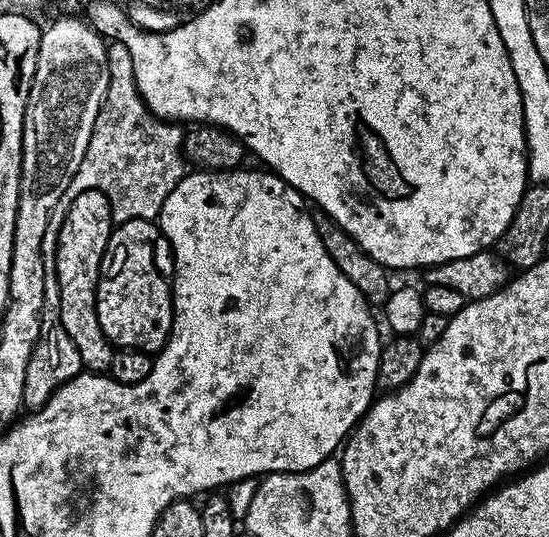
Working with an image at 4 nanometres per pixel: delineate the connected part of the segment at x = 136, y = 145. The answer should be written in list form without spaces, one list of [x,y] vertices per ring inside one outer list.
[[[110,41],[107,46],[107,92],[101,101],[99,116],[95,116],[95,128],[91,132],[91,140],[87,144],[87,152],[83,164],[79,164],[79,172],[71,176],[71,184],[67,184],[67,192],[59,196],[55,208],[51,208],[51,220],[47,224],[47,232],[43,232],[43,312],[39,320],[39,340],[35,340],[35,352],[31,352],[31,361],[27,363],[27,380],[23,384],[24,409],[29,412],[40,410],[47,400],[63,384],[70,382],[74,376],[82,373],[83,367],[79,360],[79,352],[71,336],[67,336],[67,328],[63,328],[63,320],[59,312],[59,284],[55,256],[57,255],[57,227],[63,224],[69,205],[79,196],[79,192],[102,190],[107,196],[109,207],[113,213],[114,223],[120,224],[127,220],[147,218],[156,219],[160,215],[167,196],[179,184],[179,180],[187,173],[187,163],[183,157],[185,130],[176,121],[158,118],[145,107],[145,102],[137,90],[131,68],[131,52],[121,42]]]

